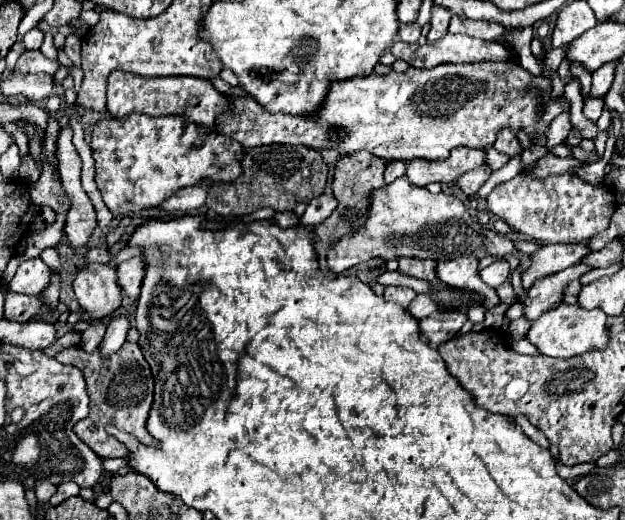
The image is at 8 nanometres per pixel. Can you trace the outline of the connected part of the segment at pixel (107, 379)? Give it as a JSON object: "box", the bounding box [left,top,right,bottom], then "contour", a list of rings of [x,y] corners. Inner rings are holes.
{"box":[56,342,154,458],"contour":[[[124,342],[122,350],[112,354],[110,358],[102,358],[98,350],[88,354],[80,344],[76,344],[76,346],[70,346],[58,352],[56,360],[80,368],[84,374],[86,392],[90,396],[90,414],[74,424],[74,432],[90,450],[94,450],[94,454],[98,454],[100,458],[124,458],[126,456],[124,444],[120,444],[114,436],[106,432],[108,424],[114,424],[122,432],[130,432],[142,444],[154,444],[152,436],[146,432],[146,416],[152,406],[154,380],[152,380],[148,362],[144,360],[136,342]]]}

